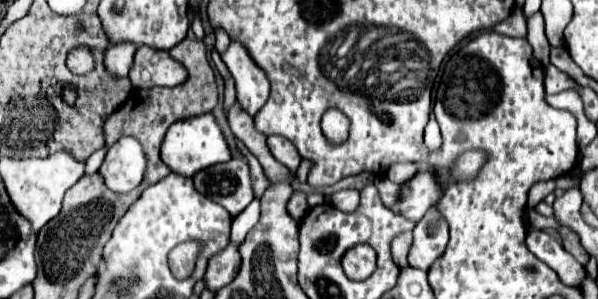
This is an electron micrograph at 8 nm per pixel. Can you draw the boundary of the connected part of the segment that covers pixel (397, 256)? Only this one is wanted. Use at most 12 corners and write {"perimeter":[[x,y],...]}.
{"perimeter":[[412,231],[392,239],[392,259],[399,268],[408,266],[406,255]]}

